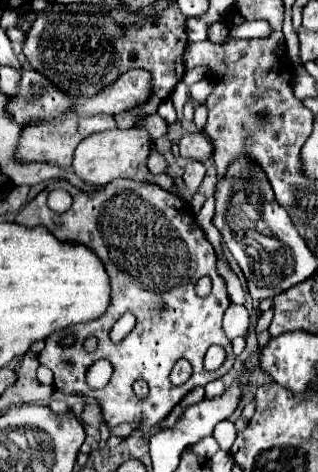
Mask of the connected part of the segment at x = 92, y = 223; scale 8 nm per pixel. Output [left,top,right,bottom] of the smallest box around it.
[17,180,235,432]

